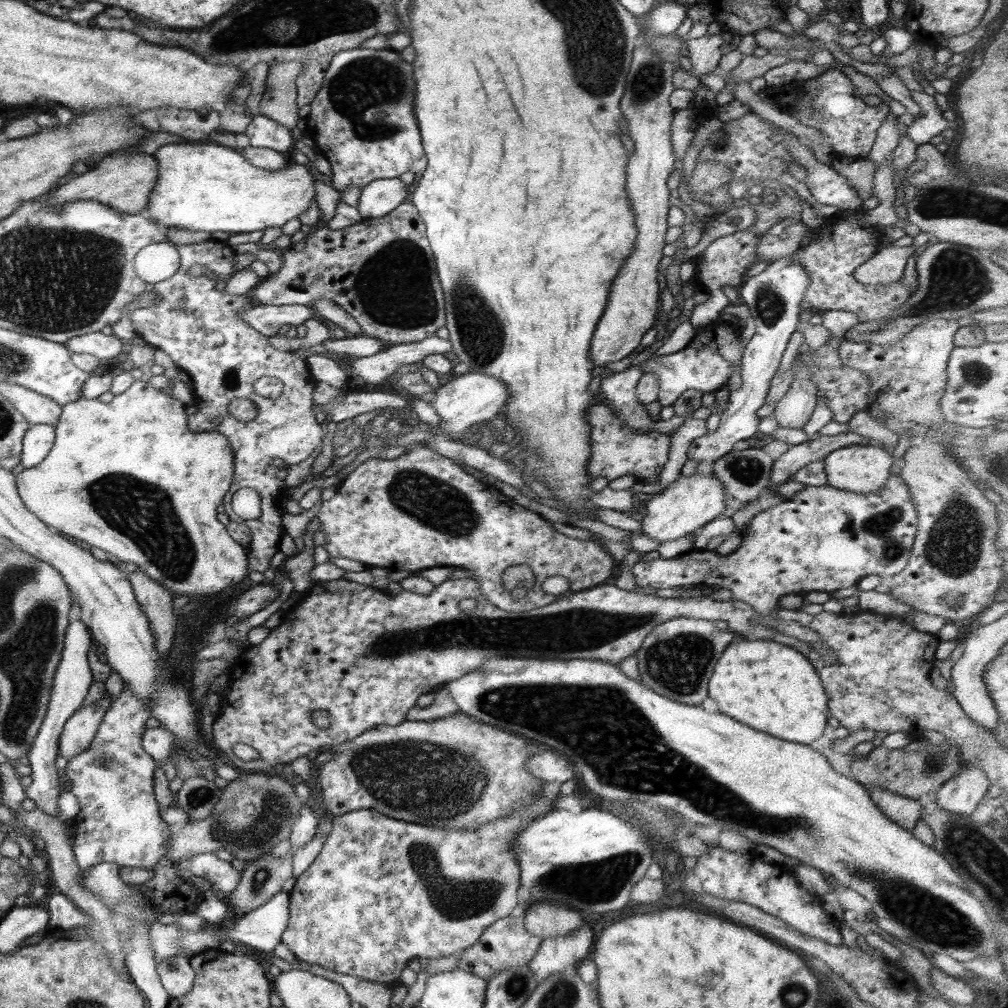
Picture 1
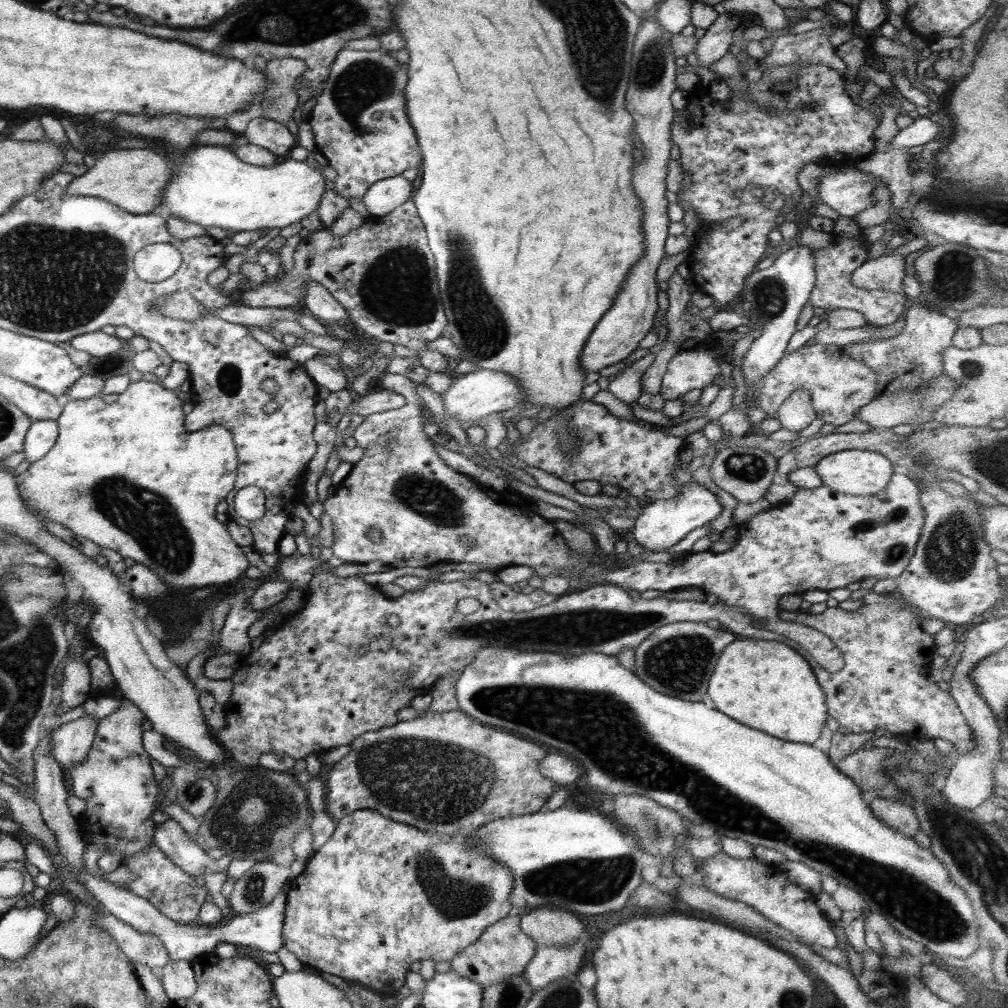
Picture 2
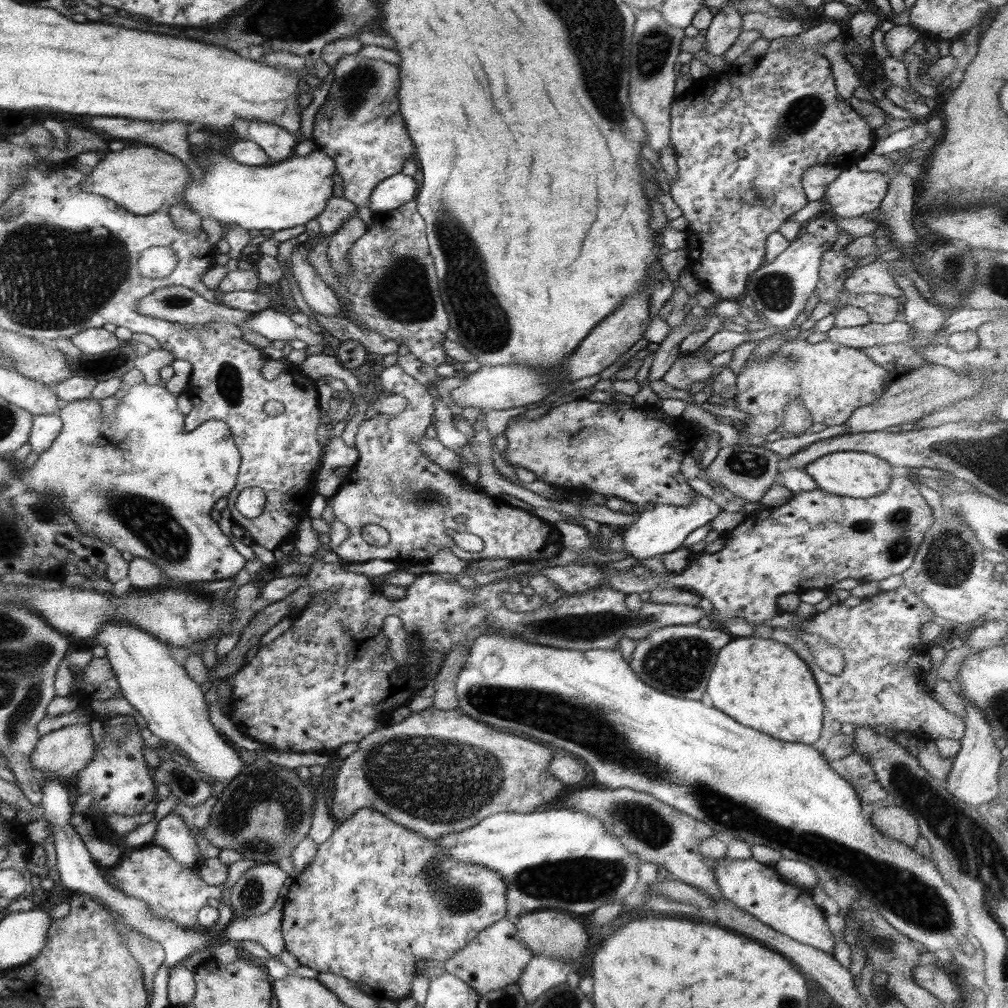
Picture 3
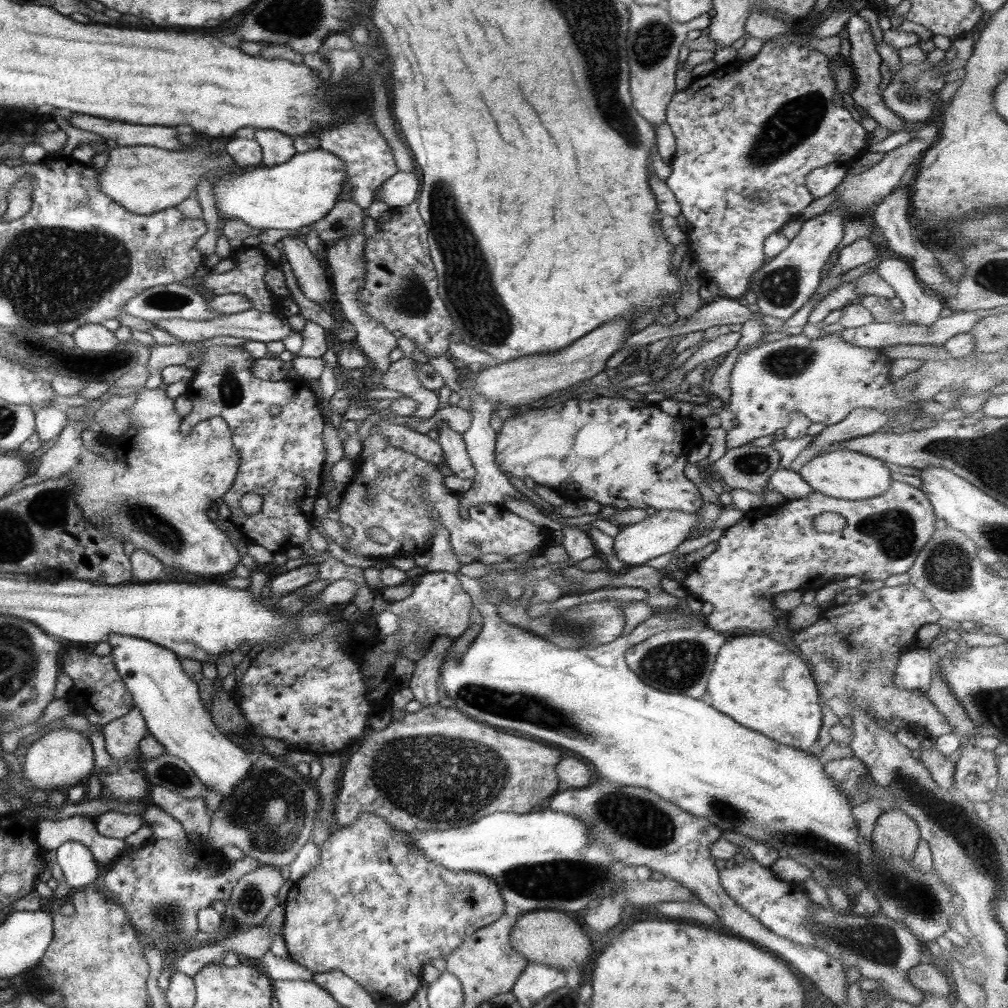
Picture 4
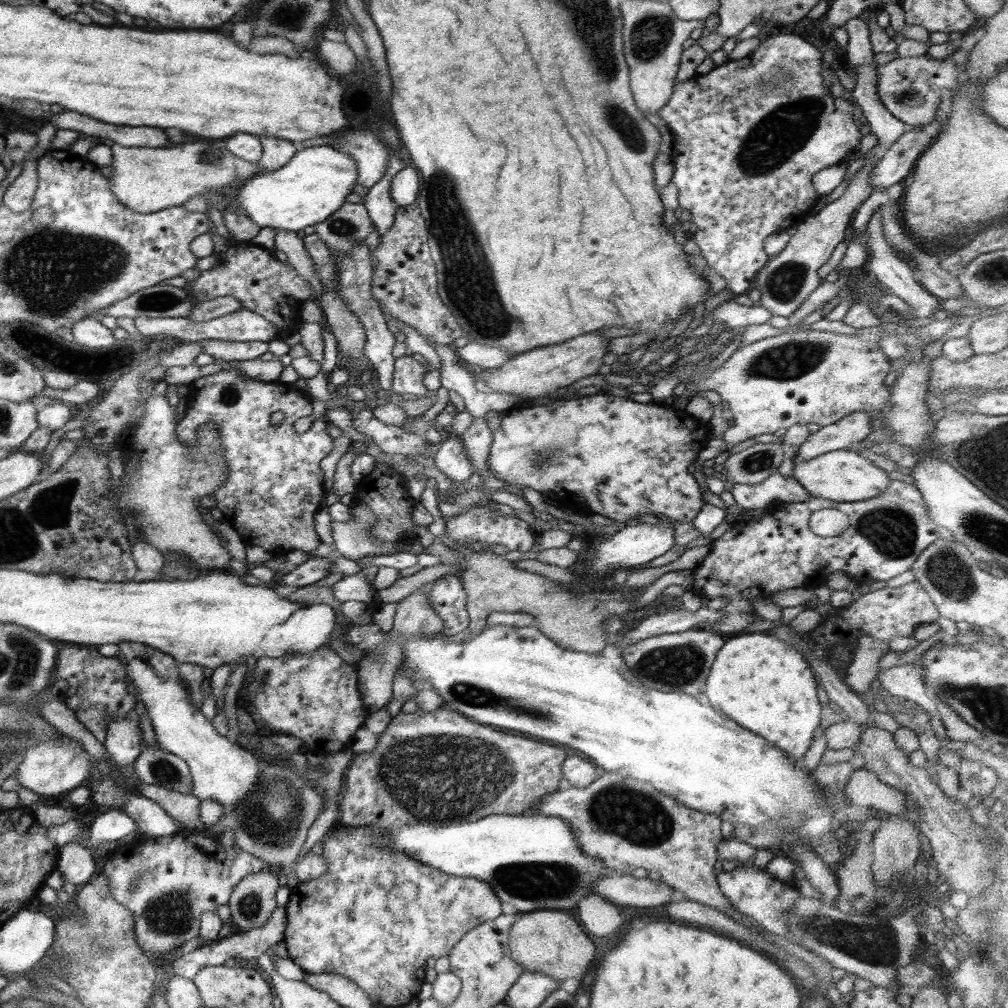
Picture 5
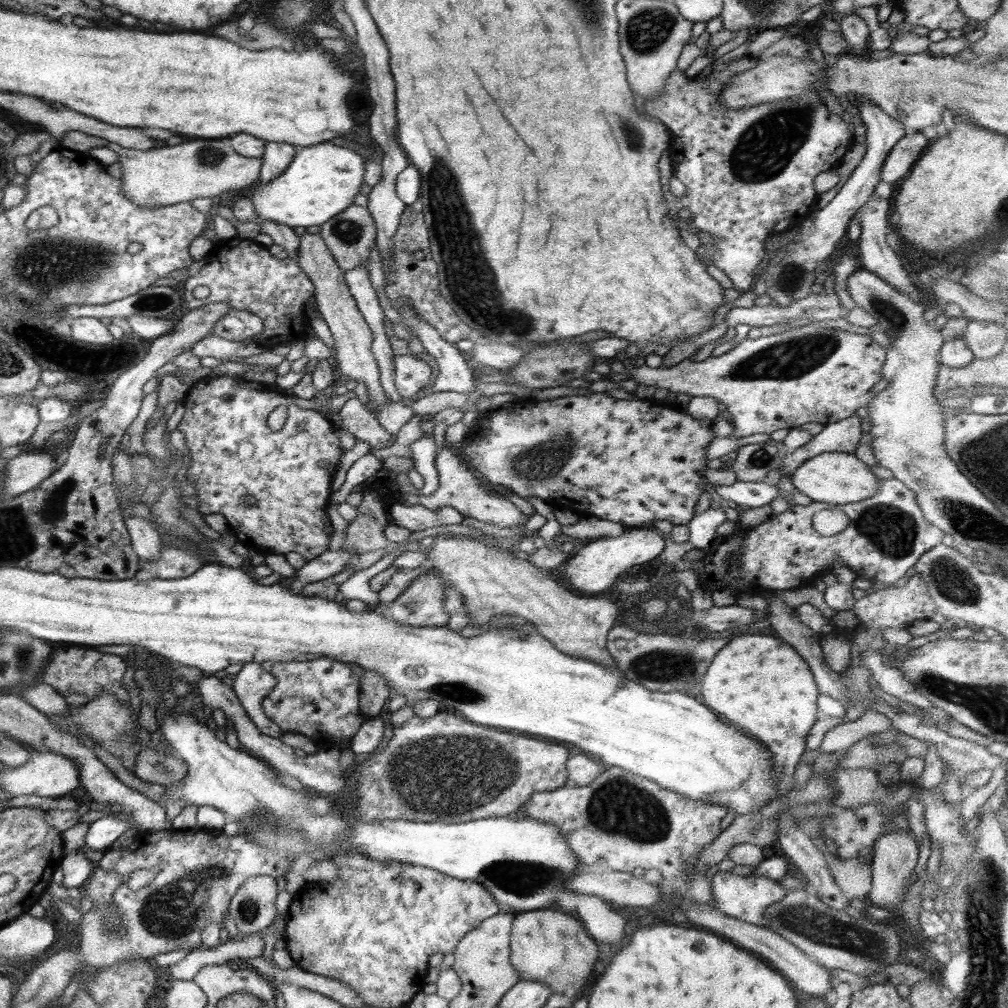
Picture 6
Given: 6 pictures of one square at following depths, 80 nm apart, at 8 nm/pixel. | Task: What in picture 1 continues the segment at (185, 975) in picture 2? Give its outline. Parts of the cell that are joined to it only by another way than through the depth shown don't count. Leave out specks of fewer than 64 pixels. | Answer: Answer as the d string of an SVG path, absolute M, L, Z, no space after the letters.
M174 955L157 963L158 976L171 998L184 996L192 990L195 972L189 959L184 955Z

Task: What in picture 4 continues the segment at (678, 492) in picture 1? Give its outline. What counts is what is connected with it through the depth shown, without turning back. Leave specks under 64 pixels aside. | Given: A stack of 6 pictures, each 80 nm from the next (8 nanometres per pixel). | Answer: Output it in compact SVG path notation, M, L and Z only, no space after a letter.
M701 508L694 514L678 510L658 510L654 515L636 524L624 526L614 539L614 554L616 558L626 564L626 567L644 565L648 560L672 552L676 547L686 540L691 529L698 529Z

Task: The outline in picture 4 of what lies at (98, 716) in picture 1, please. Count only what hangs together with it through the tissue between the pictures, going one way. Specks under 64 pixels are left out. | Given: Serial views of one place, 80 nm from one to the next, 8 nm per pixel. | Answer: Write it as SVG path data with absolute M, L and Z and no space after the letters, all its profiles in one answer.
M69 728L52 729L27 748L25 758L22 778L29 787L46 792L78 785L93 772L95 766L90 738Z

